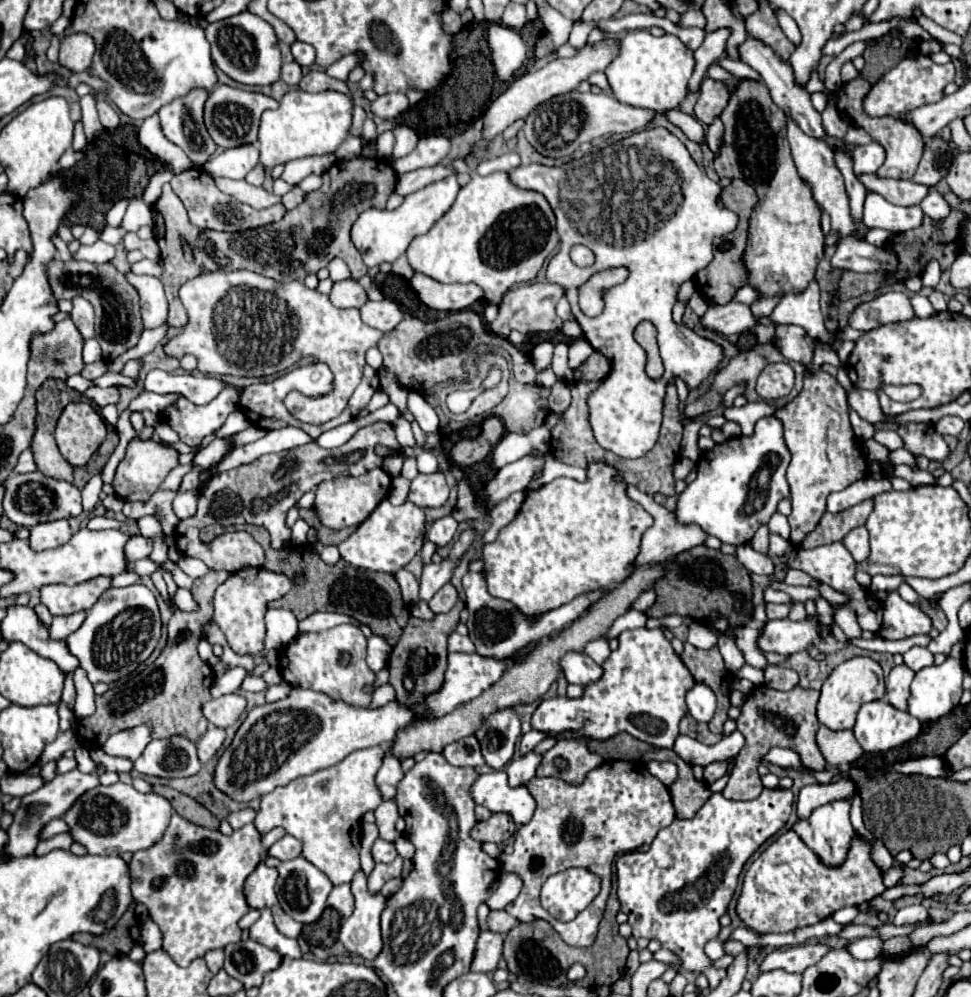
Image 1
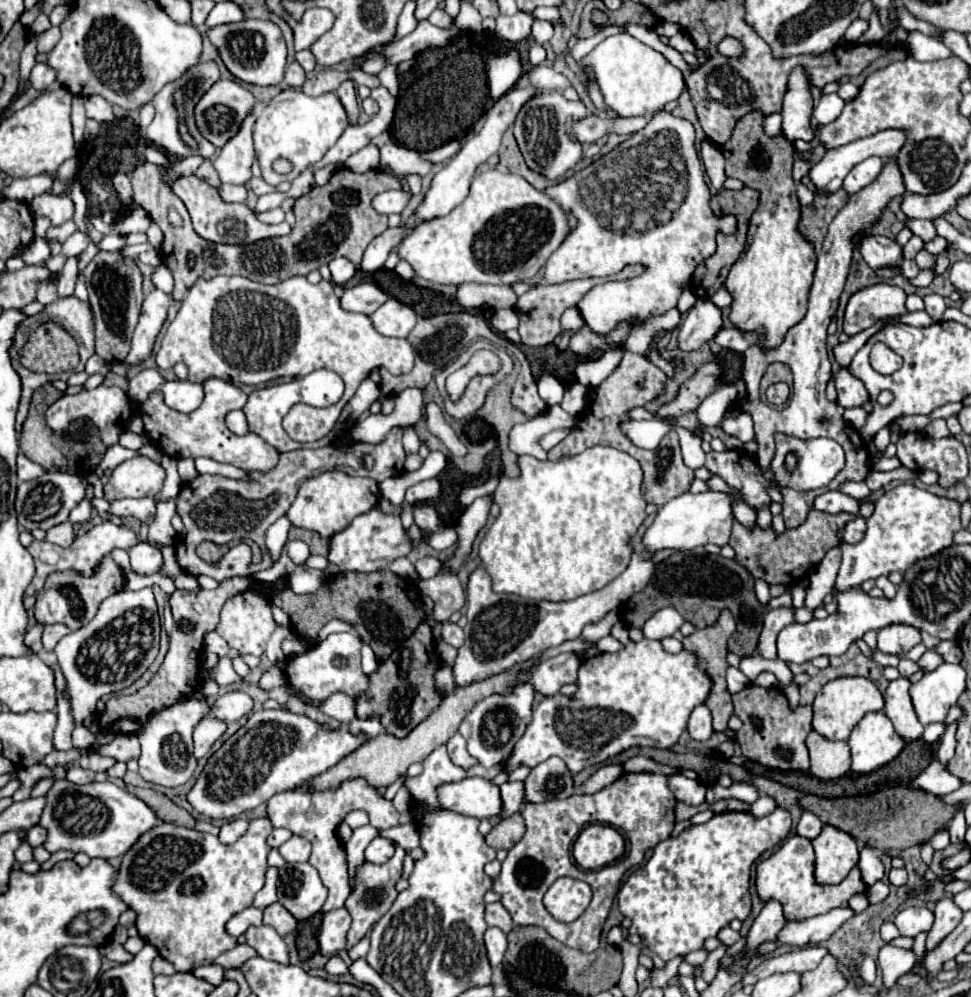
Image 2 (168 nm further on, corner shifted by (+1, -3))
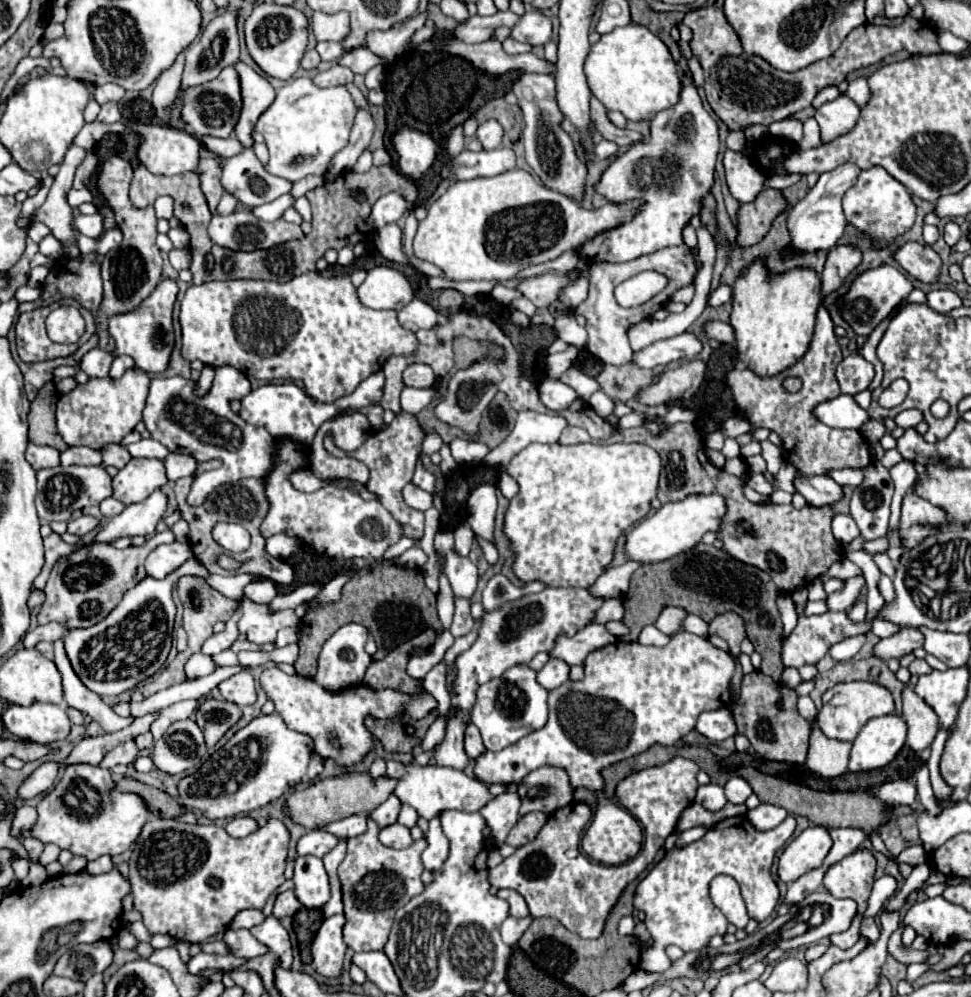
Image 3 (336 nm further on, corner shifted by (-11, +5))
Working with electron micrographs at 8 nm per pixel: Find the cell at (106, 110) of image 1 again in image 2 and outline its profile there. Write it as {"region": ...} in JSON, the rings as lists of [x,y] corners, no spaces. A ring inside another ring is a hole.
{"region":[[[101,96],[85,98],[85,110],[87,110],[87,118],[97,120],[99,124],[111,124],[115,120],[111,104]]]}

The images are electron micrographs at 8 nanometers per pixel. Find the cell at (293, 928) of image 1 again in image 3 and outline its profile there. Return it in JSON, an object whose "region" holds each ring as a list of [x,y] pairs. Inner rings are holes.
{"region":[[[293,890],[281,892],[275,900],[275,908],[273,908],[273,916],[275,918],[283,918],[283,916],[295,916],[297,910],[301,908],[297,896],[293,894]]]}

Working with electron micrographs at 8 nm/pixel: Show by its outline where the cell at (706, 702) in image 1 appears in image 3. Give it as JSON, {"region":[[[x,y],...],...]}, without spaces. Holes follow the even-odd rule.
{"region":[[[717,708],[711,712],[703,712],[697,718],[695,730],[713,742],[721,742],[737,732],[735,720],[733,720],[729,708]]]}

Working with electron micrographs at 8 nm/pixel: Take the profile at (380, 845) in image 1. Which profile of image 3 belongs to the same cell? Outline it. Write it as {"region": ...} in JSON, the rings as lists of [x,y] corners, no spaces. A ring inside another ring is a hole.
{"region":[[[399,822],[389,824],[387,828],[383,828],[381,834],[379,834],[379,840],[385,846],[391,846],[391,848],[407,848],[407,846],[413,844],[409,828],[403,826],[403,824],[399,824]]]}

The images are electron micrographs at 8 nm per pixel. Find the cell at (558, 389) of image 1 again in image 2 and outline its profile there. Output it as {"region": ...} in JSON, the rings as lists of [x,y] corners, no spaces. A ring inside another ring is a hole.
{"region":[[[571,382],[565,388],[561,408],[567,410],[571,416],[579,416],[579,412],[585,406],[585,396],[587,396],[587,388],[583,384],[579,384],[579,382]]]}

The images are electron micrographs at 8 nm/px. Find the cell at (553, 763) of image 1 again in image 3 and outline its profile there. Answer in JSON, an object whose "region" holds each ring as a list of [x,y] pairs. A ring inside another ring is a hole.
{"region":[[[543,766],[535,772],[529,772],[521,780],[517,794],[521,798],[521,816],[529,812],[553,814],[573,800],[573,788],[569,784],[567,772],[553,766]]]}

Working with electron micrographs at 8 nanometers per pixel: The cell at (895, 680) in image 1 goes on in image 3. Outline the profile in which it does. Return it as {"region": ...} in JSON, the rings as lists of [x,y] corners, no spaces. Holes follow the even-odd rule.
{"region":[[[909,686],[903,692],[903,720],[907,722],[909,748],[913,752],[923,752],[929,748],[937,734],[939,718],[935,712],[931,712],[931,706],[927,706]]]}

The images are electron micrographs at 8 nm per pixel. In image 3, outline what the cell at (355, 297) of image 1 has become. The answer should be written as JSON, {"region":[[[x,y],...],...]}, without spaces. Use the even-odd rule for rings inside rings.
{"region":[[[387,266],[369,270],[365,282],[359,286],[359,300],[373,310],[395,310],[407,306],[413,300],[413,288],[409,280]]]}

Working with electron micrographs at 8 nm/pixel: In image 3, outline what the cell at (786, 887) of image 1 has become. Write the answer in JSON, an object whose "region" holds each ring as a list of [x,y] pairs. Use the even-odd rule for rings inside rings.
{"region":[[[809,826],[789,842],[779,858],[779,878],[787,884],[817,868],[829,852],[829,832],[823,826]]]}

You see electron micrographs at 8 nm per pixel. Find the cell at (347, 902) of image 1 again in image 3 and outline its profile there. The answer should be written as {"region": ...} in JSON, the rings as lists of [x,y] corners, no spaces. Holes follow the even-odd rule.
{"region":[[[343,914],[327,918],[311,942],[313,966],[319,976],[339,978],[343,972],[343,960],[347,950],[347,944],[343,942],[343,934],[341,934],[343,924],[345,924]]]}

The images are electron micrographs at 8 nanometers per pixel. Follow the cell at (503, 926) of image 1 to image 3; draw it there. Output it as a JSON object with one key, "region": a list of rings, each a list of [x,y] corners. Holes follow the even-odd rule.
{"region":[[[501,890],[499,896],[503,896],[503,898],[509,902],[509,906],[511,906],[509,912],[511,912],[511,916],[523,918],[523,916],[529,914],[527,902],[525,902],[525,898],[523,898],[519,892],[515,892],[515,890]]]}

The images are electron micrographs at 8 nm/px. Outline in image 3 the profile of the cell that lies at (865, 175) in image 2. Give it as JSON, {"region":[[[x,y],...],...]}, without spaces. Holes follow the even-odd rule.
{"region":[[[879,166],[865,170],[859,174],[859,180],[853,188],[843,196],[843,212],[847,222],[865,238],[871,240],[875,250],[883,250],[891,246],[899,236],[909,232],[917,218],[917,206],[911,200],[911,194],[903,184],[899,184],[889,172]]]}

